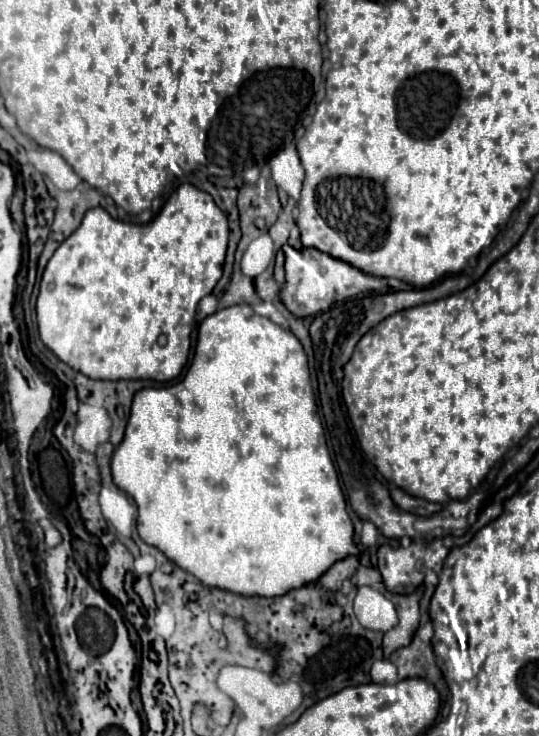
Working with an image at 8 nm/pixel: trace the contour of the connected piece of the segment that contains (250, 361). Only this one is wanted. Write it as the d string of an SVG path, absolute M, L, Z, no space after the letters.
M245 303L219 309L217 313L205 317L199 323L193 363L181 381L167 387L145 387L135 393L129 415L129 427L125 429L125 437L119 447L115 447L111 457L111 475L113 483L119 489L127 491L127 495L131 495L137 505L139 537L145 543L163 551L169 561L195 575L207 587L225 589L245 597L275 597L319 579L319 575L323 575L323 571L327 571L331 563L357 553L357 547L353 545L353 523L347 513L339 475L327 449L303 345L291 331L283 329L281 325L275 325L267 317L253 315L253 309Z

